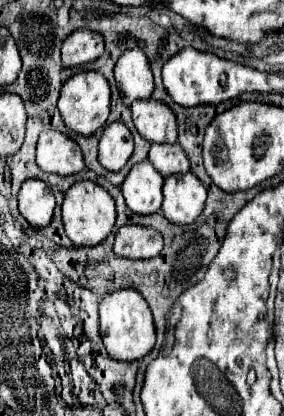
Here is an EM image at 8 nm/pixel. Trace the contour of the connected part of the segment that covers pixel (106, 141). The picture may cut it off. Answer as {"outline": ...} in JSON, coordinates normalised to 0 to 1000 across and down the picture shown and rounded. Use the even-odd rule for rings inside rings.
{"outline":[[[430,293],[380,298],[359,317],[345,351],[352,394],[387,413],[415,413],[451,389],[465,365],[472,365],[472,337],[451,303]]]}

